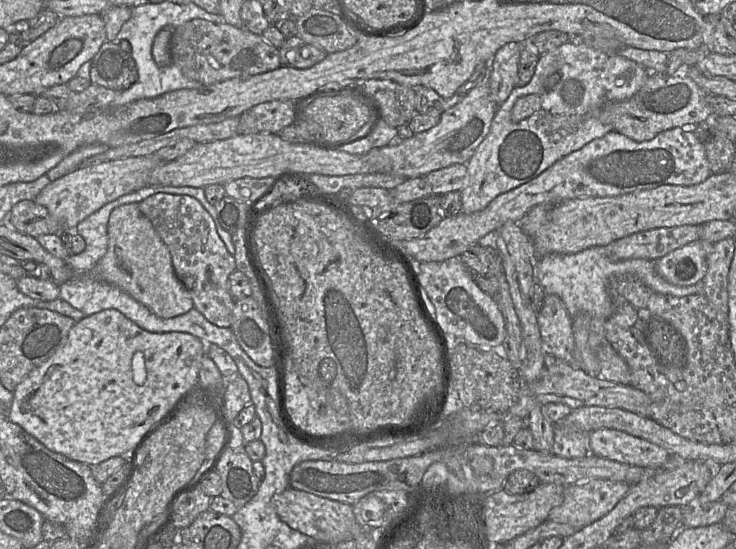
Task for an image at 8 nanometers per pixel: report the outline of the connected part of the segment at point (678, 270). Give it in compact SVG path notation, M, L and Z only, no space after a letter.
M697 239L655 260L656 272L667 282L677 286L691 286L702 281L707 272L707 258L714 244Z

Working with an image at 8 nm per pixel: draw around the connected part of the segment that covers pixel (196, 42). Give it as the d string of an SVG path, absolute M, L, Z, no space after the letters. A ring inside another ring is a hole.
M192 19L174 29L170 40L171 63L176 65L182 74L204 87L232 79L262 74L281 66L279 48L268 43L262 36L225 23L212 23L203 19Z

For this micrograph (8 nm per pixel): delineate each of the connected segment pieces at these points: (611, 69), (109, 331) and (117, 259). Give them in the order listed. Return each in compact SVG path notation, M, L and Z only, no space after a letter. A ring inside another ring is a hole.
M571 39L540 55L530 82L525 86L515 86L508 98L498 107L488 135L466 164L469 181L468 186L461 191L461 213L471 214L485 209L498 195L525 184L561 158L613 131L610 126L595 117L594 112L606 102L631 98L641 89L649 74L646 68L618 53L607 54ZM530 94L540 96L540 110L514 123L511 119L511 111L515 102L520 97Z
M105 309L90 316L85 316L70 329L64 346L43 364L32 370L16 386L9 407L8 419L38 439L51 451L60 453L70 460L85 463L89 466L97 465L115 456L125 456L126 461L128 461L136 453L137 446L153 426L197 397L200 359L206 355L207 344L209 343L186 332L154 333L146 331L116 309Z
M138 203L113 209L107 234L107 251L90 271L93 277L119 287L162 319L182 315L194 308L189 292L174 272L168 247L140 212Z

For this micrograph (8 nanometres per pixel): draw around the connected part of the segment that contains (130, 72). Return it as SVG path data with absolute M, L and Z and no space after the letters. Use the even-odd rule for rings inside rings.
M105 41L91 59L90 82L117 92L130 88L137 80L136 63L119 44Z

